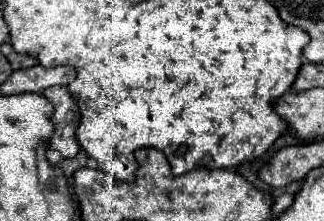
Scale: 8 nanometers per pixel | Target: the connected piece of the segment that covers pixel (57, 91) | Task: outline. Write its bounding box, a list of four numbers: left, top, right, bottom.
[43,86,79,158]

